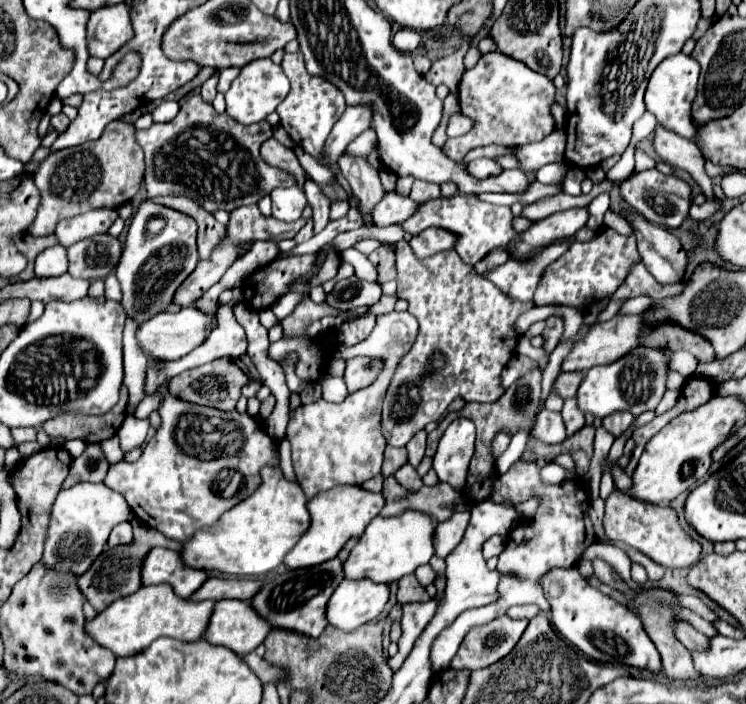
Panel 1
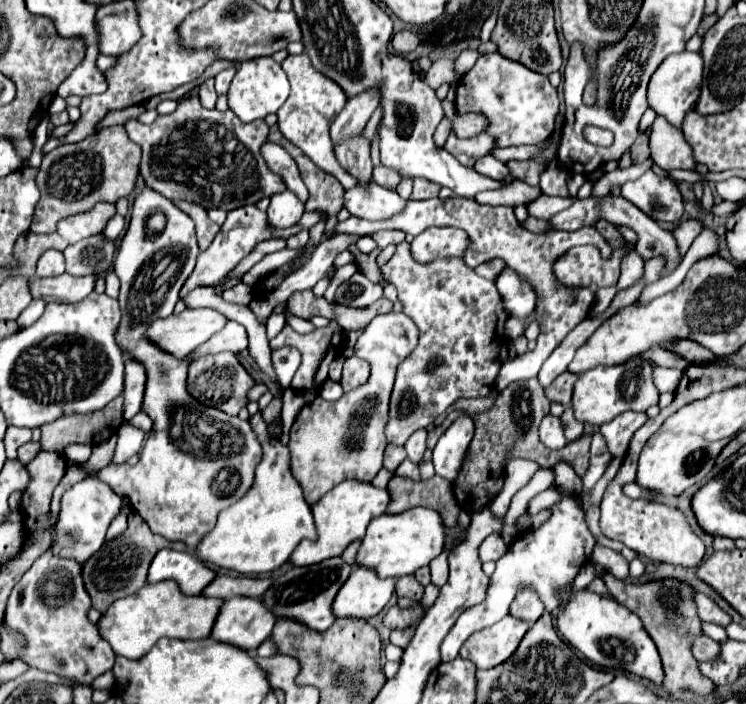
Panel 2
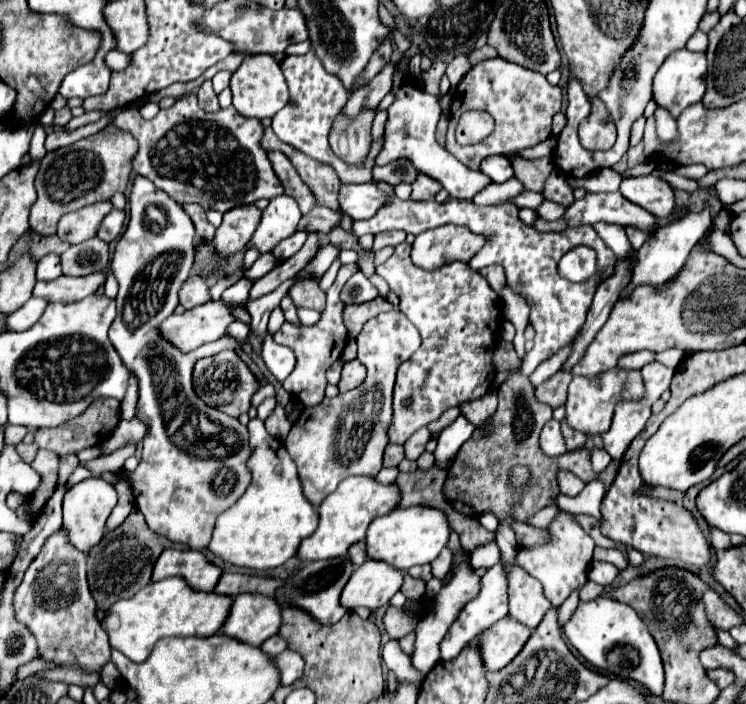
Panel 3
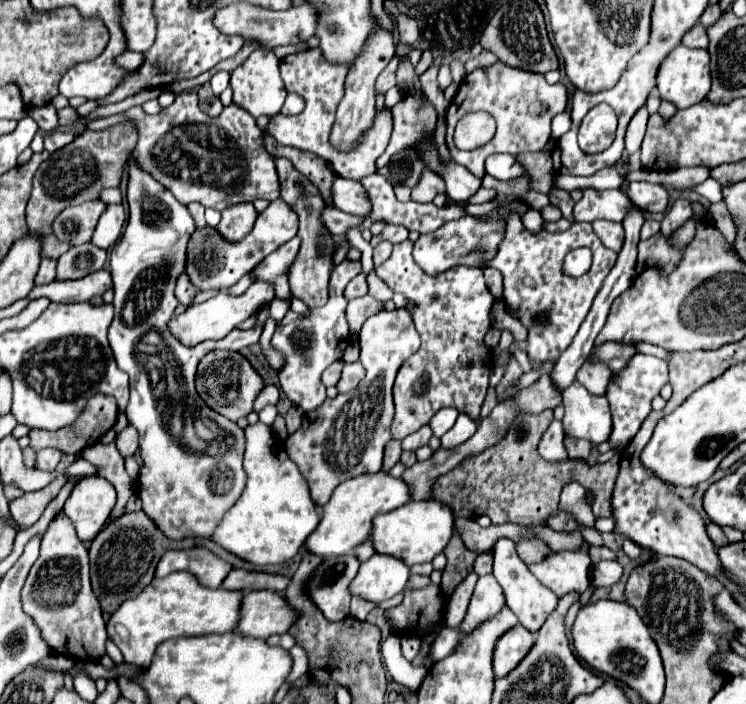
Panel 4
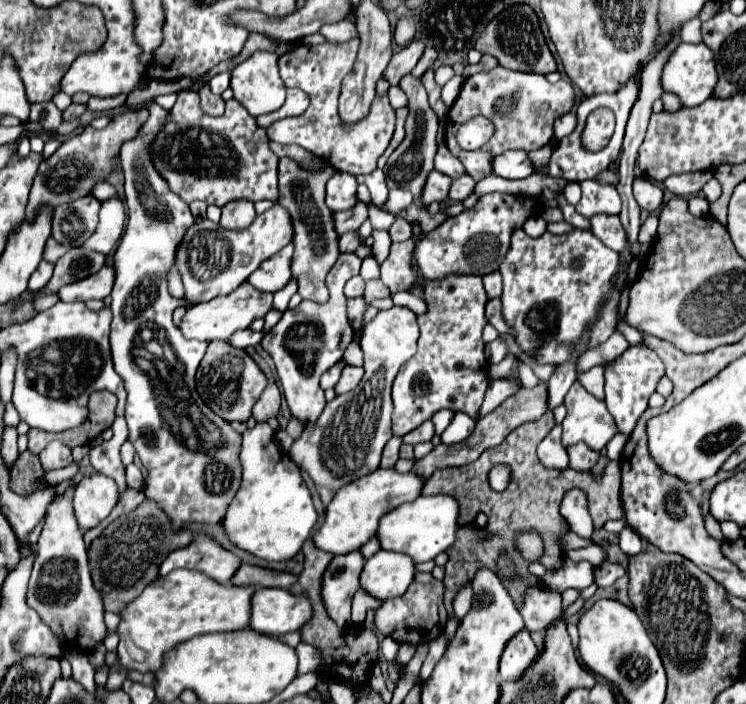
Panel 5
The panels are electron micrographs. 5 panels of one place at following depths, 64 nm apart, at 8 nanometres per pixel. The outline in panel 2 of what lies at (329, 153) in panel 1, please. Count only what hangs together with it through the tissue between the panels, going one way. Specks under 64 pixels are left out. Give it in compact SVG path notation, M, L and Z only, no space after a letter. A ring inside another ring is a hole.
M368 90L358 94L356 98L350 98L340 112L340 116L332 124L332 142L348 140L348 136L356 136L356 132L362 132L374 114L378 106L378 90Z

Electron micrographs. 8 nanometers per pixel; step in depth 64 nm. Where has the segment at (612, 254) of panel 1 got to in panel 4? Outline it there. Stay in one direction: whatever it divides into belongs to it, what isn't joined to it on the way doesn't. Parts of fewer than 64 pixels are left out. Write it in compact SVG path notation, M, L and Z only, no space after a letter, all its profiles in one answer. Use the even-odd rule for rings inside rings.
M576 248L564 258L564 274L578 278L592 266L592 252L588 248Z

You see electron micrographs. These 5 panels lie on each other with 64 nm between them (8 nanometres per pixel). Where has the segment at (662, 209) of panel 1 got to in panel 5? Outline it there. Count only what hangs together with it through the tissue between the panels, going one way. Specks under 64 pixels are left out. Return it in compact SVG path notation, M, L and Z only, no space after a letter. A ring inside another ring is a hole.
M634 180L634 198L636 202L640 204L642 210L648 210L648 212L656 212L662 208L664 204L664 192L660 186L656 186L652 180Z

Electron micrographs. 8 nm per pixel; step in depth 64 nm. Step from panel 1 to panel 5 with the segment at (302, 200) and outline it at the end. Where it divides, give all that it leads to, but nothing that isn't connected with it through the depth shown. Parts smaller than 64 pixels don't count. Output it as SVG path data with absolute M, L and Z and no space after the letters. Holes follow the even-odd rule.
M274 204L264 214L256 216L256 220L244 232L224 230L220 224L214 224L210 220L194 224L186 232L176 256L176 268L182 274L186 288L184 300L190 304L200 304L214 296L236 290L264 260L280 252L290 242L292 218L288 216L286 208L280 208L280 204Z

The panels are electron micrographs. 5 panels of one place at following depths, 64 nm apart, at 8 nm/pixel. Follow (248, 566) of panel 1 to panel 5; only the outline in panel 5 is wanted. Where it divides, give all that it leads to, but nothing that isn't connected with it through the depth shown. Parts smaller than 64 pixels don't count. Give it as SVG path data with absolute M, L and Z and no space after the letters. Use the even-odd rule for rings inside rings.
M266 422L246 428L242 436L242 486L228 506L222 530L234 546L254 558L266 562L290 560L300 552L318 520L310 490L290 456L276 448L274 430Z

